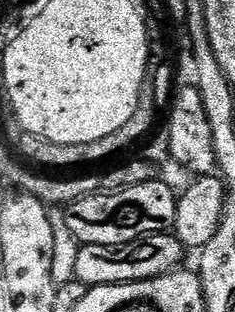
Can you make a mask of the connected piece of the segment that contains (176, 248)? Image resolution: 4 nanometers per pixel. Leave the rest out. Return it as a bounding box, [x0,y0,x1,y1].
[74,232,186,287]

